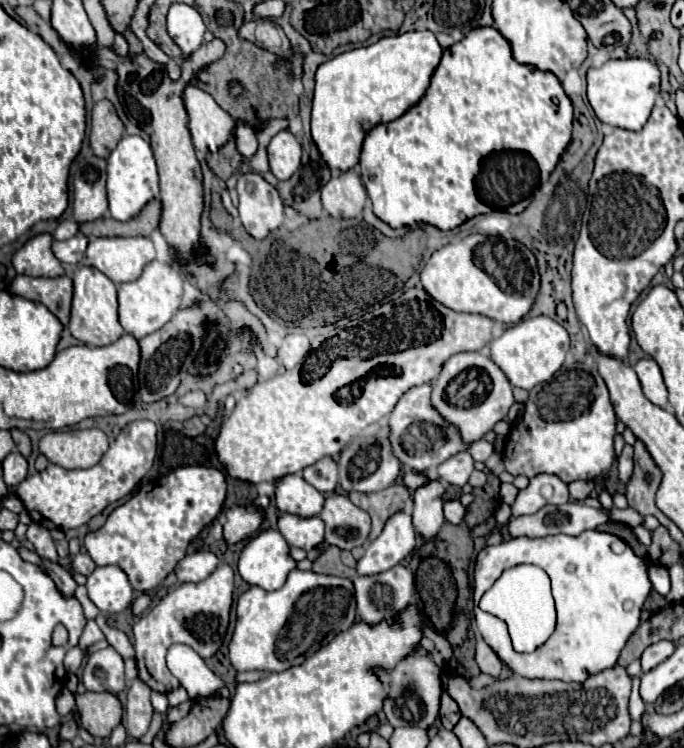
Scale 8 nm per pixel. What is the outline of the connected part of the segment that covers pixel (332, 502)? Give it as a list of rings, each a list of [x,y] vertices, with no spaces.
[[[326,495],[320,519],[326,523],[326,543],[352,551],[364,545],[370,533],[370,515],[358,509],[346,495]]]

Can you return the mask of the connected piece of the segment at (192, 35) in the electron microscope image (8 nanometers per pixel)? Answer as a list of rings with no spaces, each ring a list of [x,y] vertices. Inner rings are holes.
[[[174,3],[170,7],[166,17],[166,27],[168,27],[168,35],[174,39],[174,43],[182,49],[184,55],[196,51],[204,41],[204,33],[206,33],[204,21],[200,13],[186,3]]]

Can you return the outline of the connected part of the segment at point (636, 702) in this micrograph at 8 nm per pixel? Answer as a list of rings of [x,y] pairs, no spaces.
[[[636,677],[632,681],[632,695],[630,695],[630,717],[632,717],[632,721],[640,721],[644,711],[646,711],[644,703],[642,703],[642,699],[638,695],[638,685],[640,685],[640,679]]]

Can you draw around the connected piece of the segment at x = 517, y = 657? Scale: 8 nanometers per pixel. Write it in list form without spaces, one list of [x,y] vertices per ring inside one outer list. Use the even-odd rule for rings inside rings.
[[[582,531],[578,537],[570,537],[570,535],[562,535],[562,533],[548,535],[542,539],[518,537],[518,539],[502,541],[500,545],[484,547],[480,551],[480,555],[476,559],[473,580],[474,620],[484,641],[496,651],[496,655],[514,673],[528,677],[528,679],[560,679],[560,681],[582,683],[582,681],[586,681],[588,675],[616,665],[616,659],[618,659],[622,647],[626,645],[628,637],[636,631],[636,627],[640,623],[640,611],[642,611],[642,605],[644,605],[646,597],[650,595],[650,591],[652,591],[652,583],[648,577],[648,561],[644,557],[638,557],[628,543],[620,541],[612,533]],[[522,563],[538,565],[548,573],[548,577],[552,579],[552,597],[556,601],[556,611],[558,611],[558,623],[556,623],[554,633],[550,635],[550,639],[544,645],[540,645],[532,653],[516,653],[510,645],[510,635],[508,635],[506,623],[479,608],[480,597],[494,585],[494,581],[502,575],[502,571],[522,565]]]

